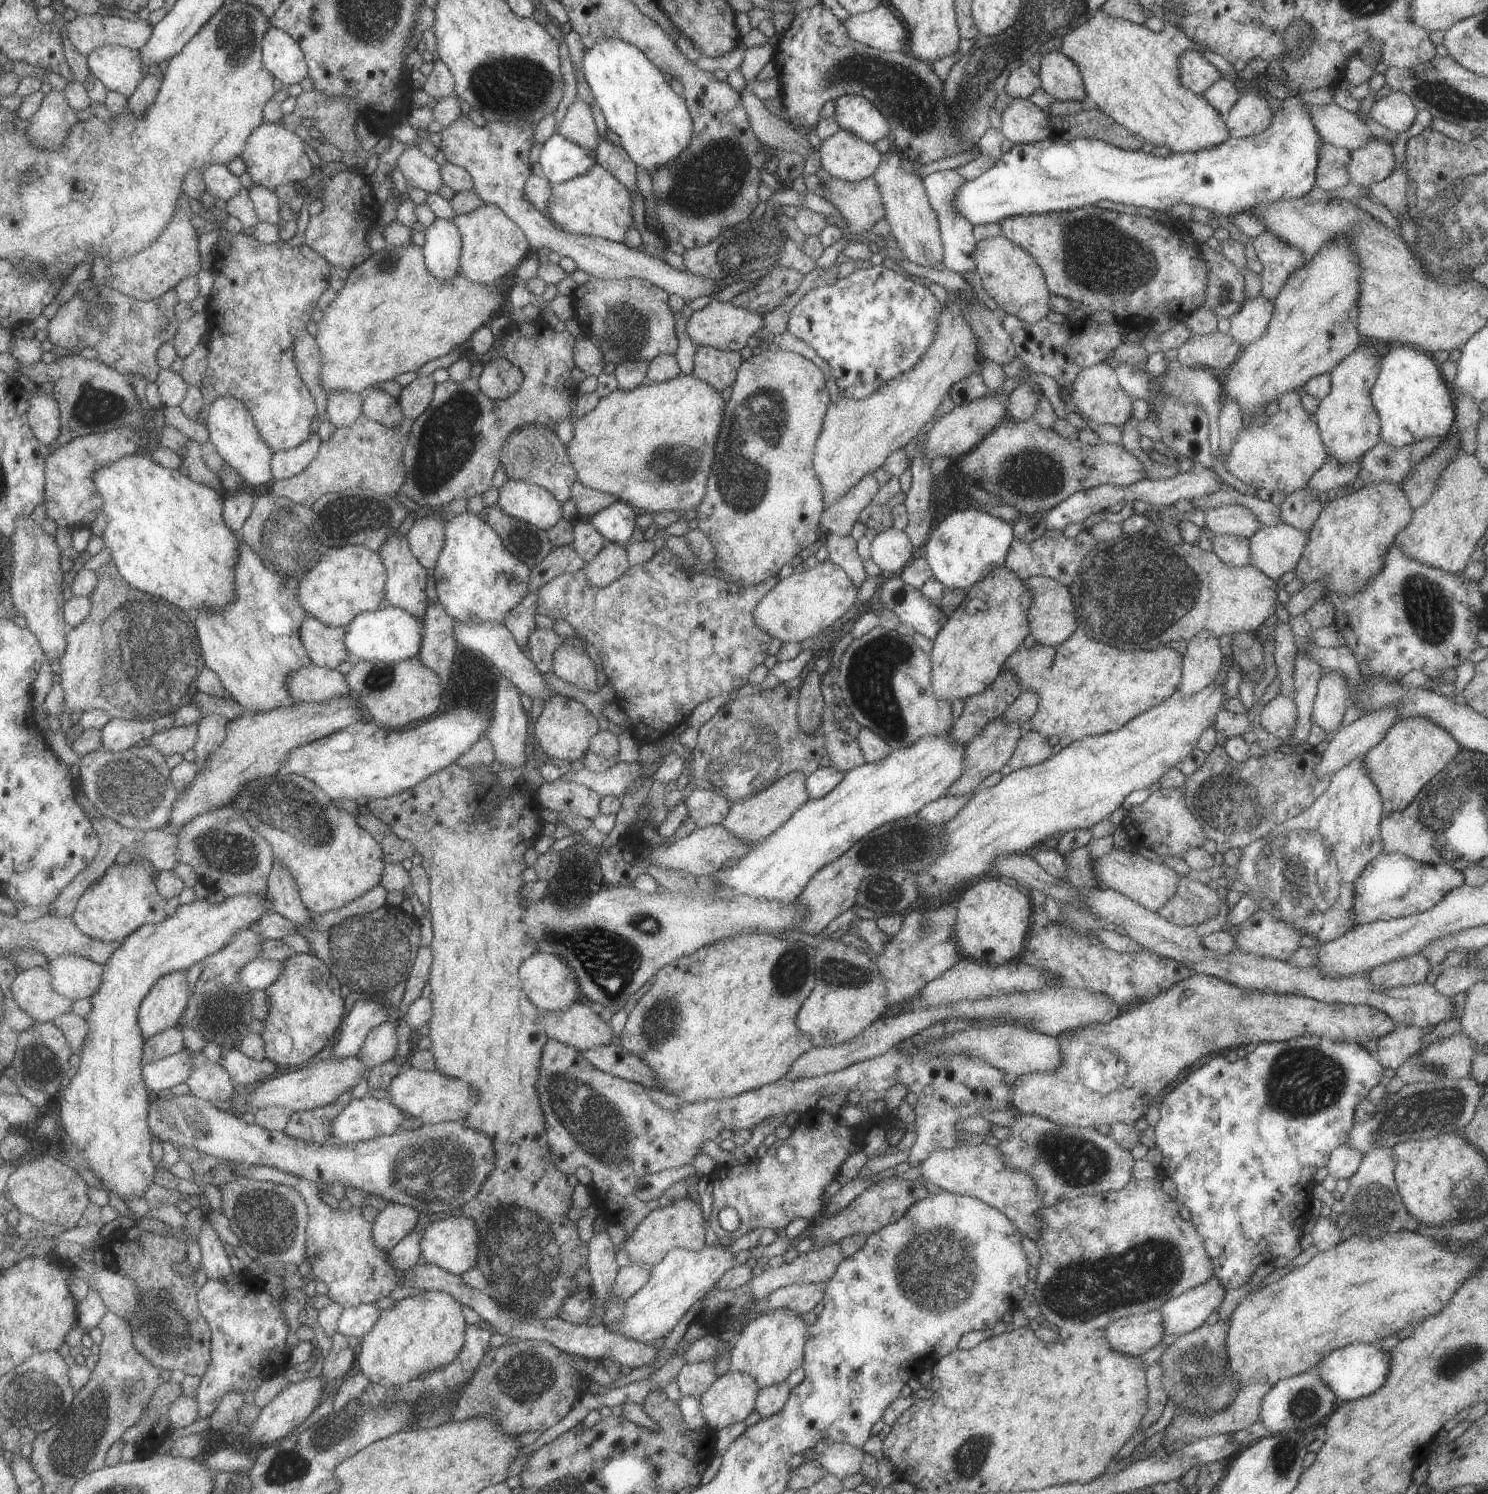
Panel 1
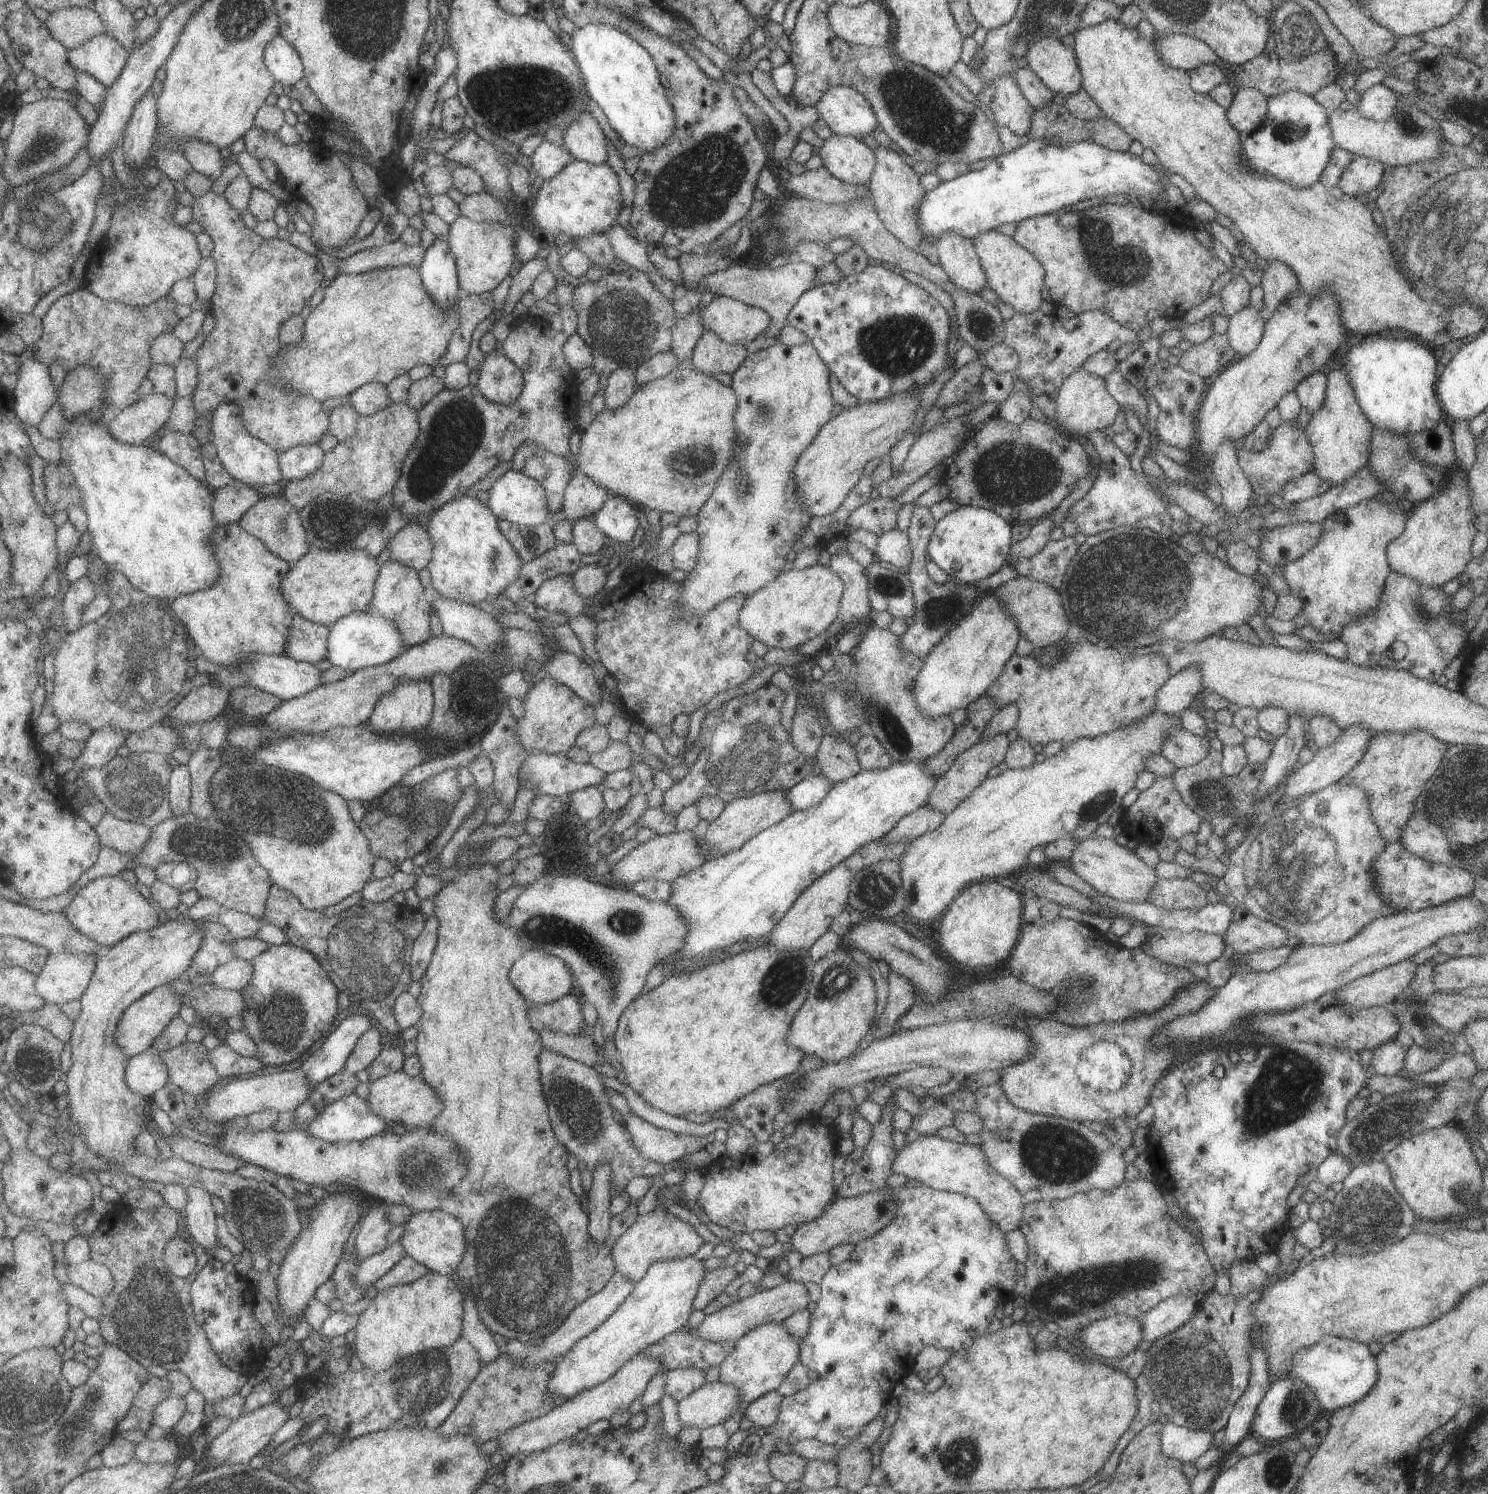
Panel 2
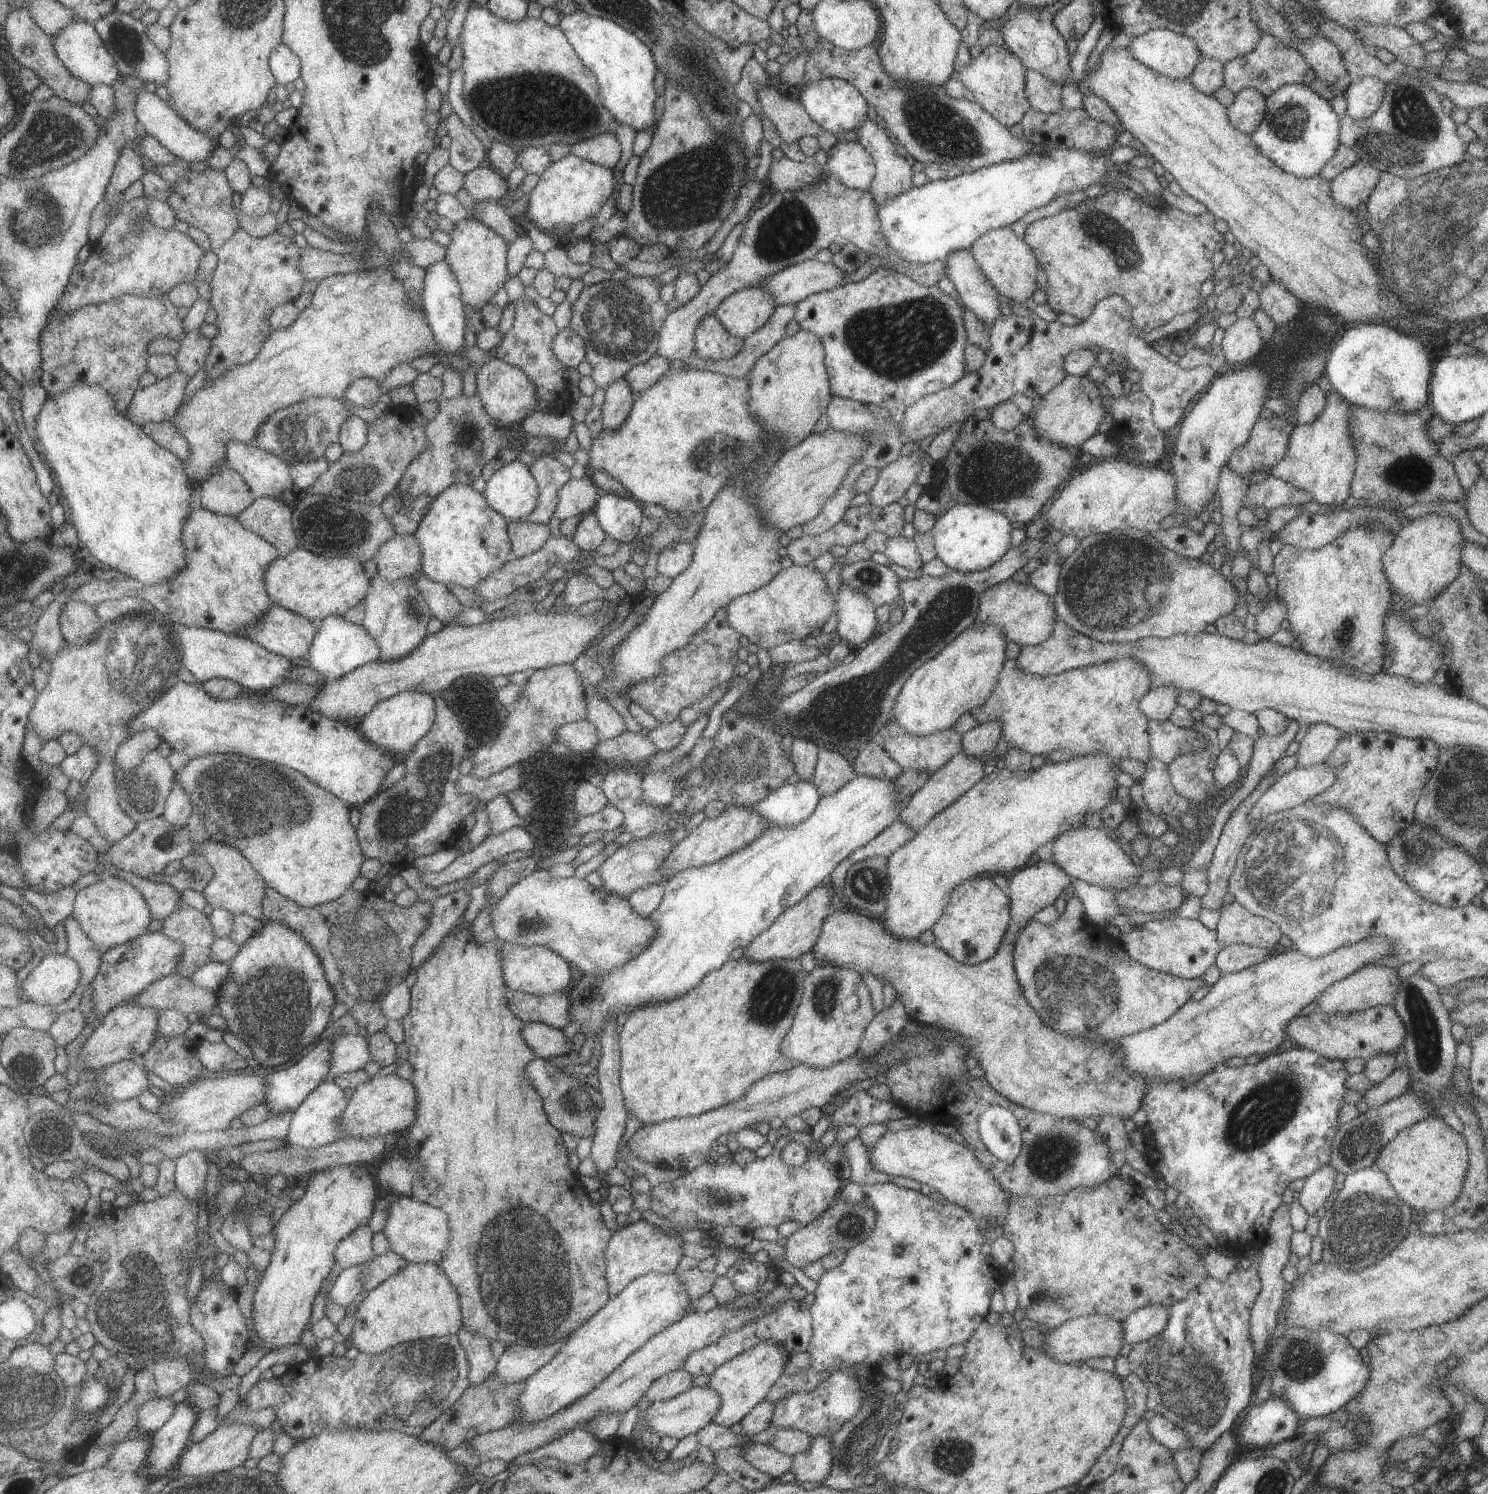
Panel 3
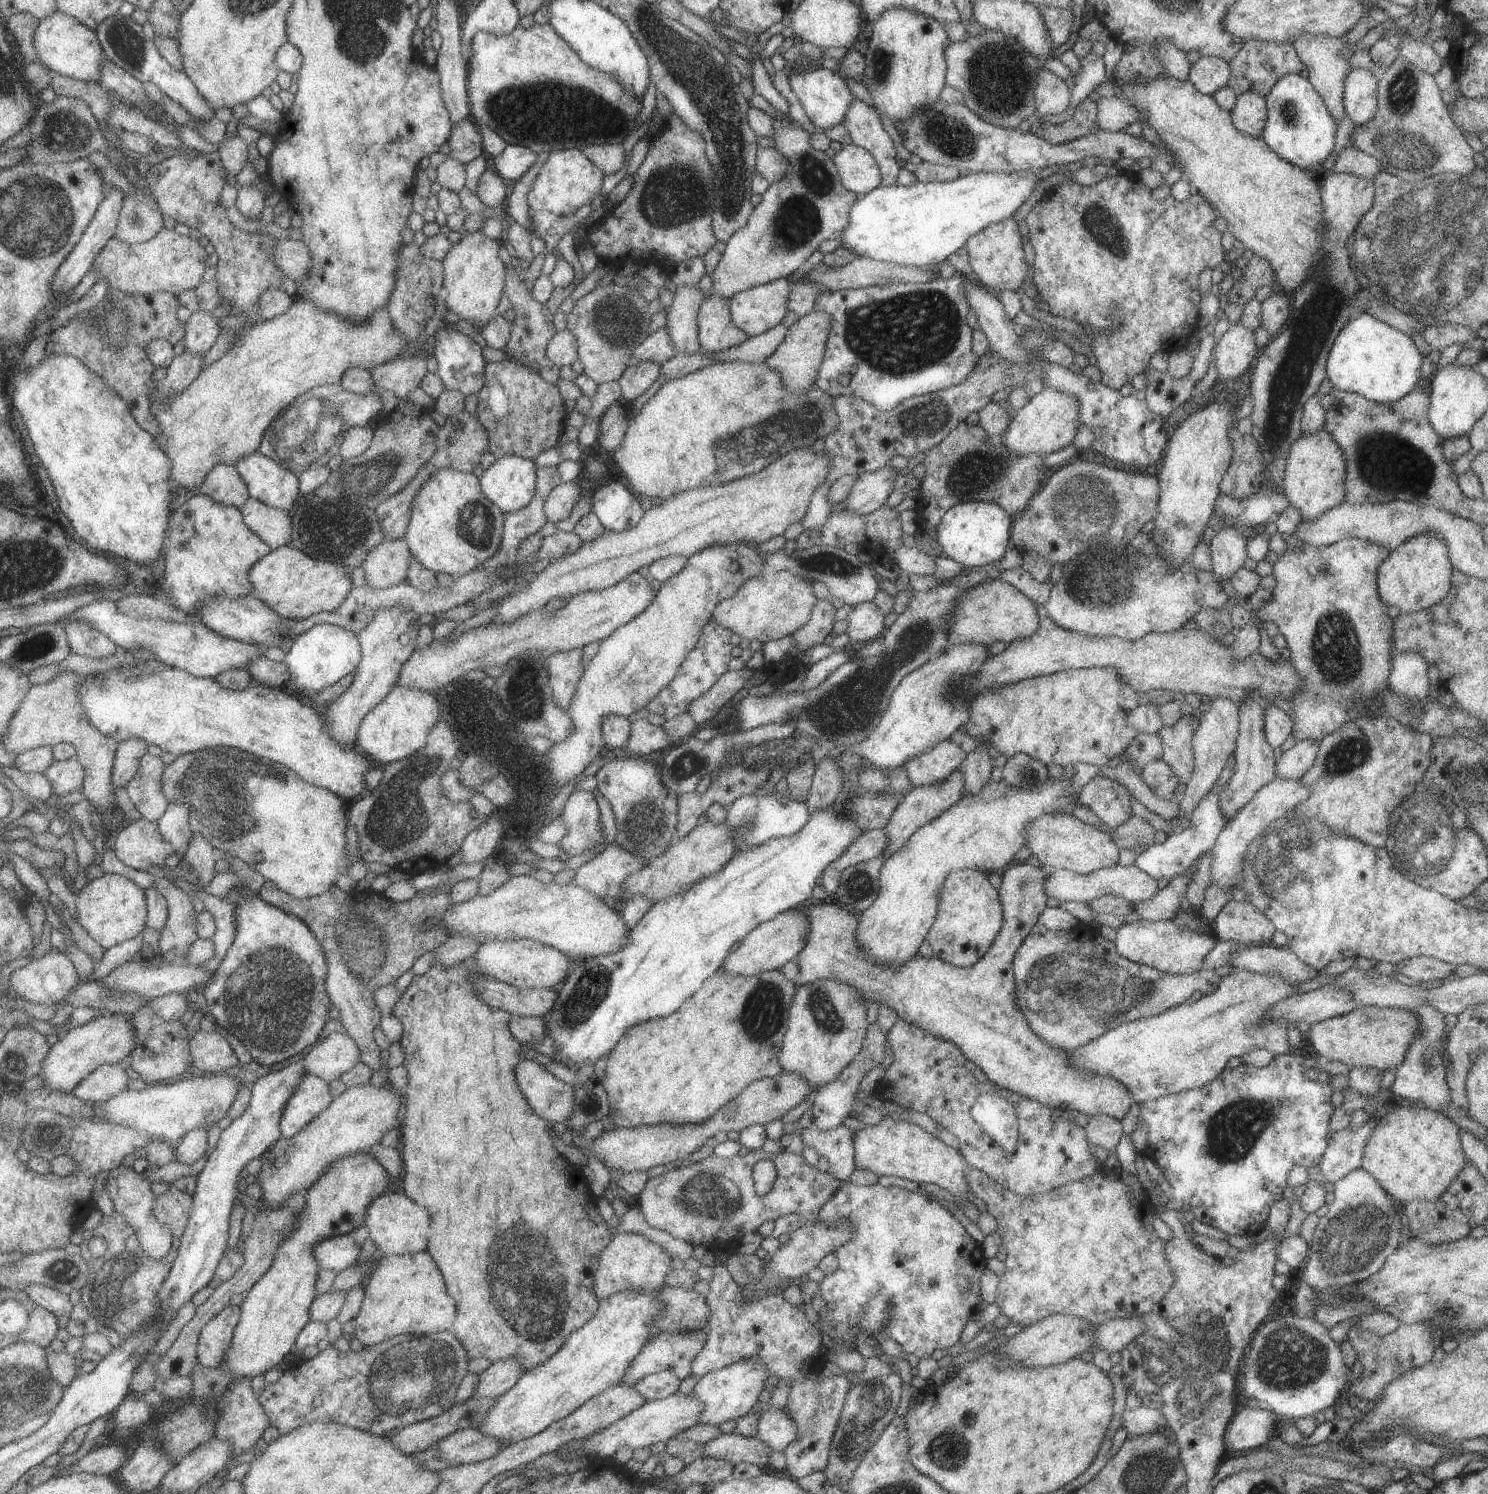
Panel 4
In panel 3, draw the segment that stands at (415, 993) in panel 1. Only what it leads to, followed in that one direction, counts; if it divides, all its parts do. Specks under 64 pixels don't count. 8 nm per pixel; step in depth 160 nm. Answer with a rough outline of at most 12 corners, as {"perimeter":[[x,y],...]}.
{"perimeter":[[469,890],[432,903],[430,926],[412,948],[412,969],[422,966],[461,922]]}

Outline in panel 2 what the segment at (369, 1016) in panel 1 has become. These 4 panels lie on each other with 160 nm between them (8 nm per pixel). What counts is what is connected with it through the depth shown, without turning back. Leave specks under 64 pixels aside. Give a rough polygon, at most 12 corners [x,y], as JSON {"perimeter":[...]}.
{"perimeter":[[357,1013],[340,1022],[298,1068],[312,1088],[344,1070],[373,1025]]}

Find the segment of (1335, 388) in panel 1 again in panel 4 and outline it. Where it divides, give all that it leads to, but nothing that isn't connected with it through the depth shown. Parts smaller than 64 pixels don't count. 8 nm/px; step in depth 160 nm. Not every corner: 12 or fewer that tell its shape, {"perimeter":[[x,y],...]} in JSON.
{"perimeter":[[1325,429],[1289,450],[1282,490],[1304,521],[1346,502],[1346,459]]}

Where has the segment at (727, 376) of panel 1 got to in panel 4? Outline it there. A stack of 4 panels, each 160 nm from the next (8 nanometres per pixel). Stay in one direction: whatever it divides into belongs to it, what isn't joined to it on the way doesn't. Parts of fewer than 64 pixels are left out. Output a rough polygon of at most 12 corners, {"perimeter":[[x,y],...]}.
{"perimeter":[[726,297],[702,301],[697,323],[706,352],[749,338],[732,322]]}

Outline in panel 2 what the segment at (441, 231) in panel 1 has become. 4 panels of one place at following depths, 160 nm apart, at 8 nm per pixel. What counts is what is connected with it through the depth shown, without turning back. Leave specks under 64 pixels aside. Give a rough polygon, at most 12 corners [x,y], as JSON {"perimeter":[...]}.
{"perimeter":[[449,236],[425,248],[419,271],[428,294],[449,309],[463,294]]}

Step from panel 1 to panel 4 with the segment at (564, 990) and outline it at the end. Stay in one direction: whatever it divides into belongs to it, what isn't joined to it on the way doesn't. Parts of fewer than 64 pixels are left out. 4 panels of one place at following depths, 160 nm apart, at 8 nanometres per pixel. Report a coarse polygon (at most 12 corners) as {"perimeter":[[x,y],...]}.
{"perimeter":[[532,939],[484,941],[482,974],[517,989],[558,988],[572,959]]}

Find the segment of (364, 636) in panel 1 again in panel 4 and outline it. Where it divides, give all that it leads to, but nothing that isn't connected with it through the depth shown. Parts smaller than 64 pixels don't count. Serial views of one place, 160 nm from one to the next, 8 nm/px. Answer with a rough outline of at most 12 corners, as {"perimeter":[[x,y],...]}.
{"perimeter":[[330,623],[286,652],[290,688],[319,691],[354,674],[357,633]]}

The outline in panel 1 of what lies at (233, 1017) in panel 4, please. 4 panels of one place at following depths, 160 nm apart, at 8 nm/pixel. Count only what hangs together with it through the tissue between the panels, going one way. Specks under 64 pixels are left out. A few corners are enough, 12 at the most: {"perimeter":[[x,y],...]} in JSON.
{"perimeter":[[296,953],[268,989],[270,1059],[298,1066],[336,1036],[340,982]]}

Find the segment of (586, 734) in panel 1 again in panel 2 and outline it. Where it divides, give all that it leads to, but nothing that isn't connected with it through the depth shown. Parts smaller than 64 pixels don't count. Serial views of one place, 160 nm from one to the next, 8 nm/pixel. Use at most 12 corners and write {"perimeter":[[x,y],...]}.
{"perimeter":[[552,677],[517,719],[529,754],[566,755],[595,708]]}

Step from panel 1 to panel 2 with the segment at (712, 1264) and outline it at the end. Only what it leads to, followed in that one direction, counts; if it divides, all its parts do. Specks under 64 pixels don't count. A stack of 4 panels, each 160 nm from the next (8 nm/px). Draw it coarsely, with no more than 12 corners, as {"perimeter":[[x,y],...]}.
{"perimeter":[[653,1262],[618,1310],[556,1361],[566,1400],[688,1326],[707,1270]]}

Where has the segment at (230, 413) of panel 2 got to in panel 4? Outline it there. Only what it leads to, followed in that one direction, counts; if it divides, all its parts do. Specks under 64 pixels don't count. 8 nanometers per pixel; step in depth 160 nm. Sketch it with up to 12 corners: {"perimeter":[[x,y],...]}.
{"perimeter":[[258,451],[237,469],[252,496],[289,512],[298,476]]}

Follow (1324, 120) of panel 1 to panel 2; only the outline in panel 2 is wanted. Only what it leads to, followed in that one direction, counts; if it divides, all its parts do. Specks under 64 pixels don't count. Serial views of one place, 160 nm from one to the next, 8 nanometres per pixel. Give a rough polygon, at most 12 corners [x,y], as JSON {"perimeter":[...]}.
{"perimeter":[[1396,95],[1384,122],[1329,112],[1335,146],[1385,167],[1443,155],[1437,120]]}

